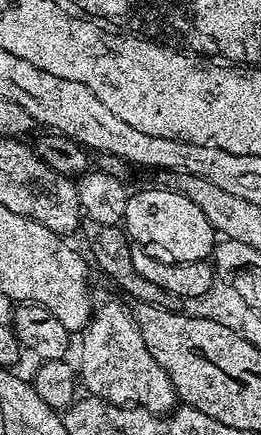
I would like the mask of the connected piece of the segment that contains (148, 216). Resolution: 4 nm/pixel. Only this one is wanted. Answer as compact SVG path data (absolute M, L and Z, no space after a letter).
M168 187L134 192L127 203L123 229L129 232L128 240L132 244L148 249L150 255L160 261L203 261L212 254L215 244L215 234L211 223L207 223L207 215L203 215L191 199Z

